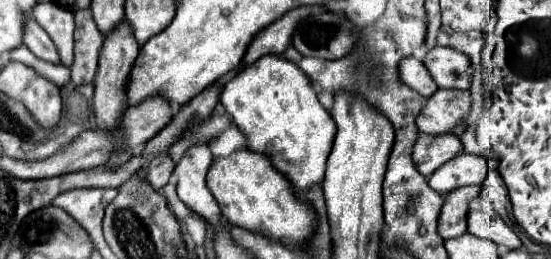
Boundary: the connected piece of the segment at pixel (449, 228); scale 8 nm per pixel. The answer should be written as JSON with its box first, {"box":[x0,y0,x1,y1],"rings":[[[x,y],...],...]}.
{"box":[439,185,481,239],"rings":[[[479,185],[459,187],[447,193],[445,203],[441,207],[441,215],[439,215],[439,235],[443,239],[461,237],[463,233],[467,233],[469,201],[475,199],[479,193],[481,193]]]}

